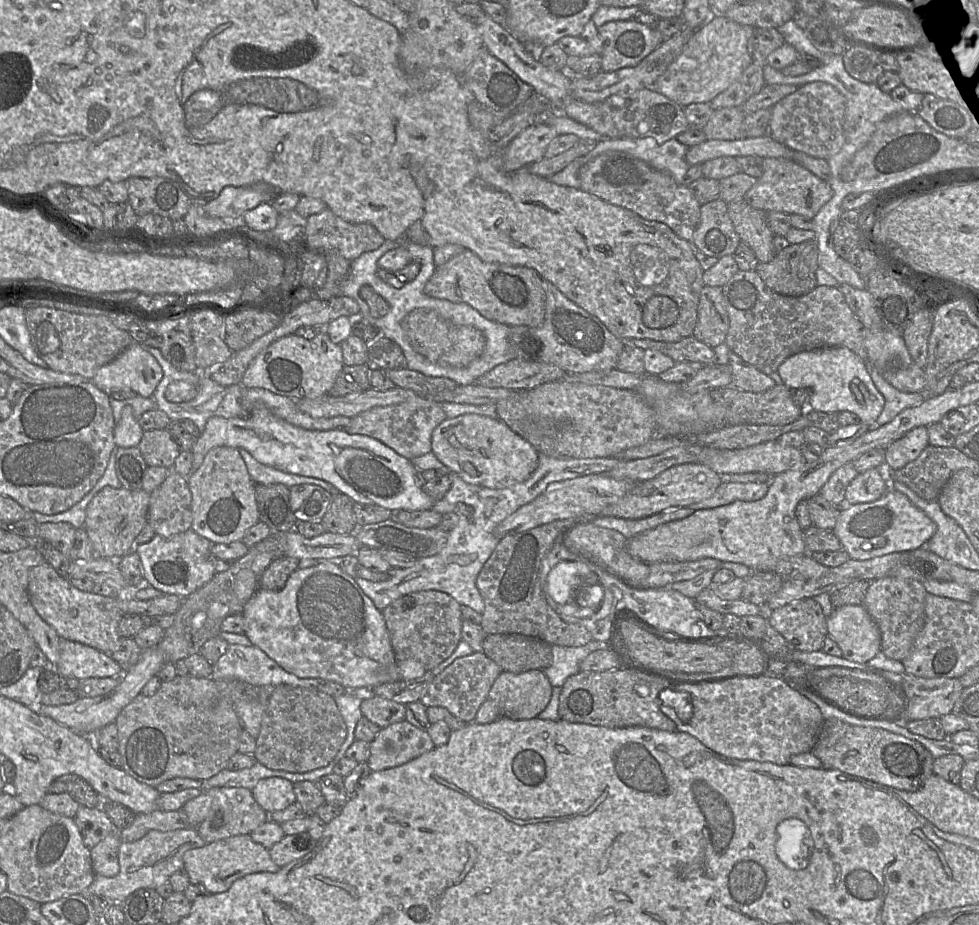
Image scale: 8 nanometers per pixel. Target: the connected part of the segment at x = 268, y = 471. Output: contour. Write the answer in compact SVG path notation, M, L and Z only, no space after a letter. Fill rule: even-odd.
M238 449L255 484L283 484L289 488L298 484L318 485L332 495L339 492L331 483L322 479L280 471L257 461L247 450Z

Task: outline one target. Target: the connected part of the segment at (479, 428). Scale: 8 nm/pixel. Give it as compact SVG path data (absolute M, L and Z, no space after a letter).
M463 414L446 418L431 437L436 458L467 484L490 489L505 488L527 480L538 465L538 452L499 418Z

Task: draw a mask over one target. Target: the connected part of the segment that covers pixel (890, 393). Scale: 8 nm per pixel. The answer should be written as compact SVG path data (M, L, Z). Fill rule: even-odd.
M870 367L873 383L885 399L884 408L876 420L875 426L883 426L892 421L904 409L922 404L927 398L926 392L901 392L889 384L880 373Z

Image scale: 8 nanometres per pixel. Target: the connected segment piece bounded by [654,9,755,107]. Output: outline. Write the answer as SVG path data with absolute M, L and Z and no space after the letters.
M711 9L701 27L695 30L680 55L655 81L654 88L681 107L691 103L708 103L726 90L753 63L748 41L754 27L739 24L724 15L715 15Z

